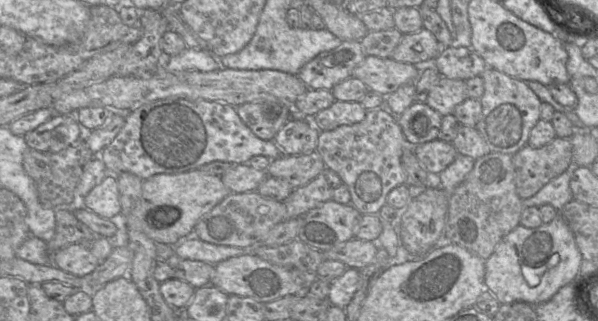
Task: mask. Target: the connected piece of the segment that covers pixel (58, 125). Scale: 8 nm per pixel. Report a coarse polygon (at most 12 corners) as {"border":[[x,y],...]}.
{"border":[[54,114],[26,133],[28,147],[50,155],[77,146],[78,120]]}

